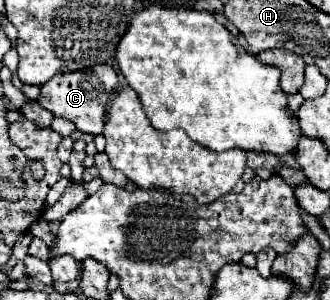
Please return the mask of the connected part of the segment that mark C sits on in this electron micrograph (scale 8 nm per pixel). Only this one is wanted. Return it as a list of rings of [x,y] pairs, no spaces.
[[[96,65],[96,67],[76,71],[76,73],[62,73],[60,77],[52,77],[52,81],[42,85],[38,103],[44,109],[52,111],[56,117],[70,119],[82,133],[98,135],[104,129],[106,105],[108,105],[110,95],[114,93],[116,85],[118,85],[118,75],[116,75],[114,67]]]

